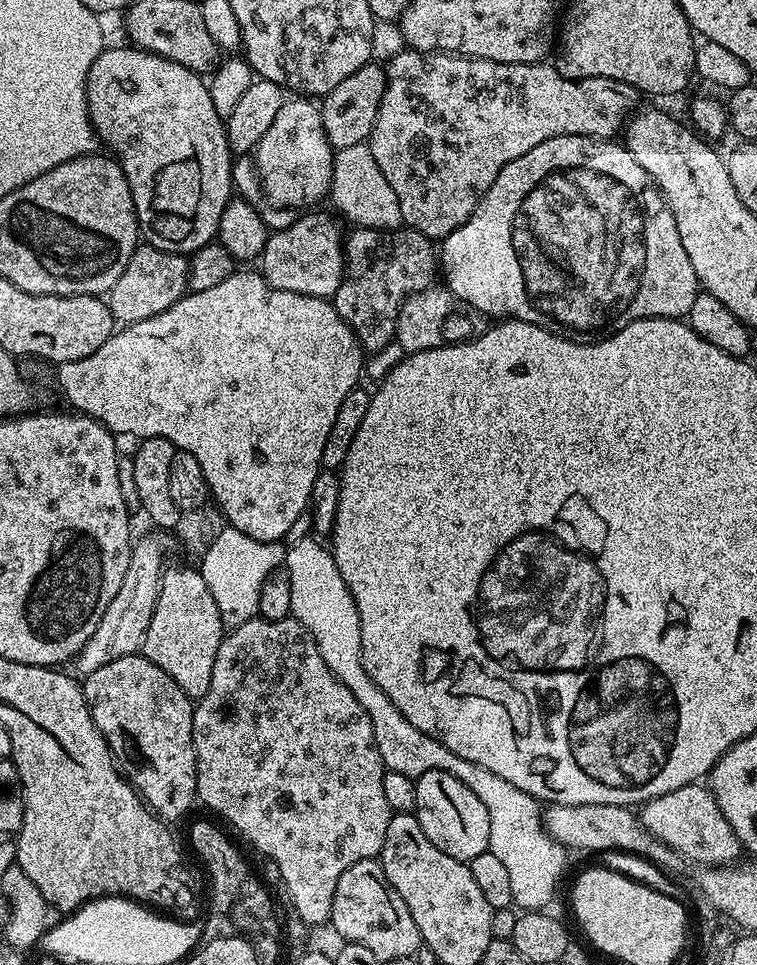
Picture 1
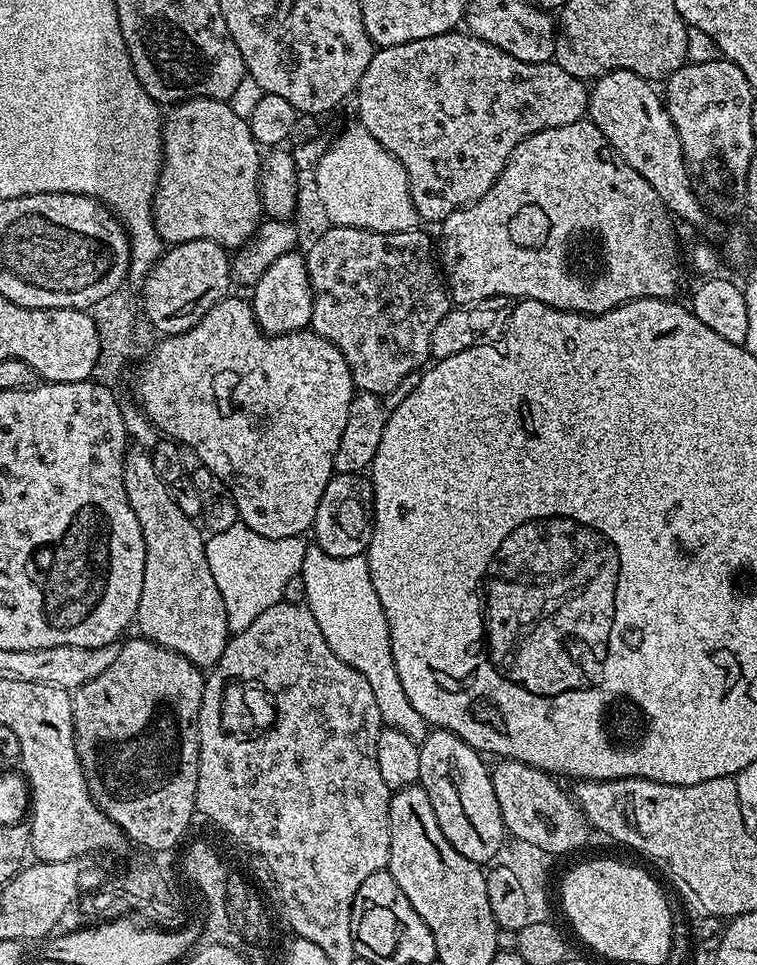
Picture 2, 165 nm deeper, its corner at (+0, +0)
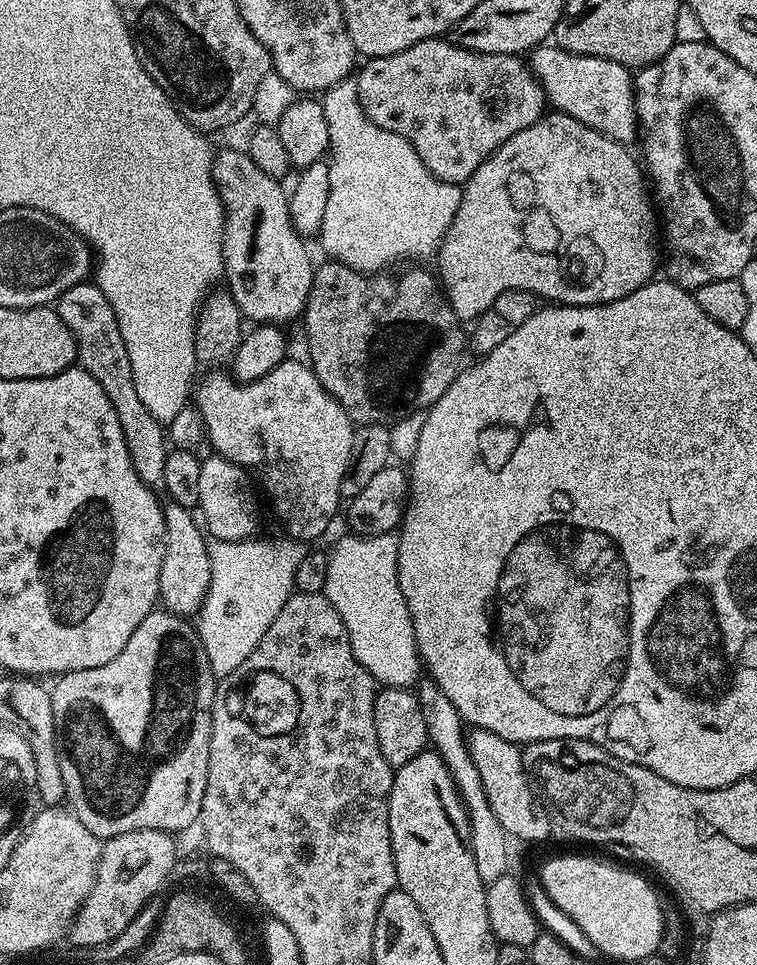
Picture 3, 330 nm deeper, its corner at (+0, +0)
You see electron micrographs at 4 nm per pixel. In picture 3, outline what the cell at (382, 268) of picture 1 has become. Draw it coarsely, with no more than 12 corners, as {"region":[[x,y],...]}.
{"region":[[315,265],[307,363],[359,426],[340,487],[389,467],[466,332],[420,266]]}

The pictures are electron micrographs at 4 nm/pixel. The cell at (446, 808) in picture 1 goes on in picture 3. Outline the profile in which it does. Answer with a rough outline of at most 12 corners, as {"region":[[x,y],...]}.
{"region":[[430,678],[416,693],[429,743],[468,810],[487,885],[509,873],[506,833],[490,810],[466,728]]}

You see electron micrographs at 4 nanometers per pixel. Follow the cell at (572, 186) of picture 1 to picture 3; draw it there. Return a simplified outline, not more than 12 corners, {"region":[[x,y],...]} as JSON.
{"region":[[552,110],[463,185],[457,318],[609,304],[657,275],[620,141]]}

